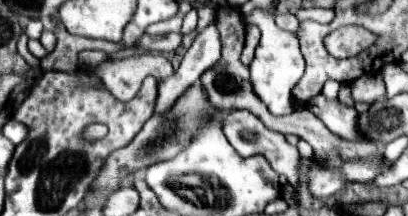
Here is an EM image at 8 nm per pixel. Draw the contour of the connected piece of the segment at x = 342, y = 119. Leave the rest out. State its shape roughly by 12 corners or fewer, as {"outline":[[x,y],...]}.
{"outline":[[322,93],[308,109],[336,135],[366,141],[354,129],[358,111],[328,101]]}

